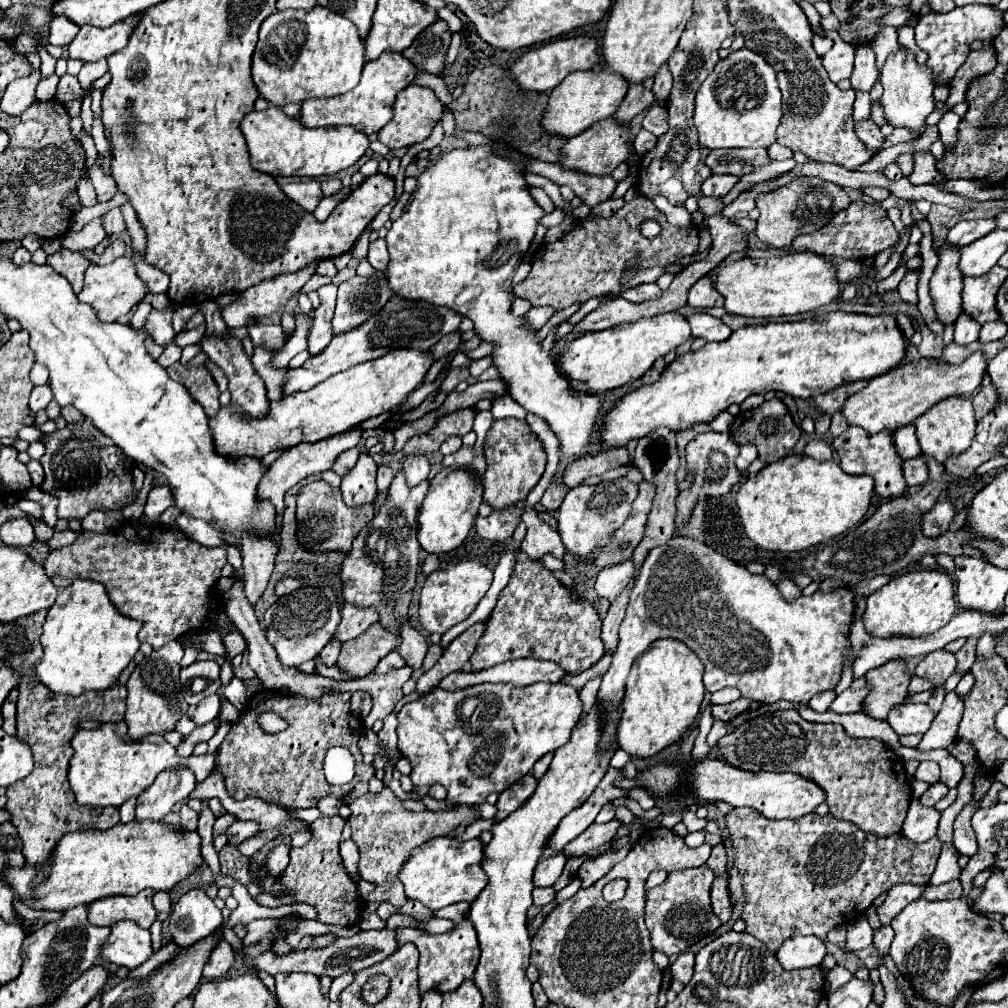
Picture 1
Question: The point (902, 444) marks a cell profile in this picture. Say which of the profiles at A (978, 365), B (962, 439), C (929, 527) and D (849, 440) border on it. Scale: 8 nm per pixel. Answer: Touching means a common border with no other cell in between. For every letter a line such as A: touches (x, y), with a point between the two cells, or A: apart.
A: touches (904, 425)
B: touches (917, 440)
C: apart
D: touches (895, 446)

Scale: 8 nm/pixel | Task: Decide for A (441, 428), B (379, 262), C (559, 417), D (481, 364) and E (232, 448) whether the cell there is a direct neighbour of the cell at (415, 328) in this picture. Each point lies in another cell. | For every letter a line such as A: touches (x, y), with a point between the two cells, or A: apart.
A: apart
B: apart
C: touches (430, 303)
D: apart
E: touches (356, 365)

